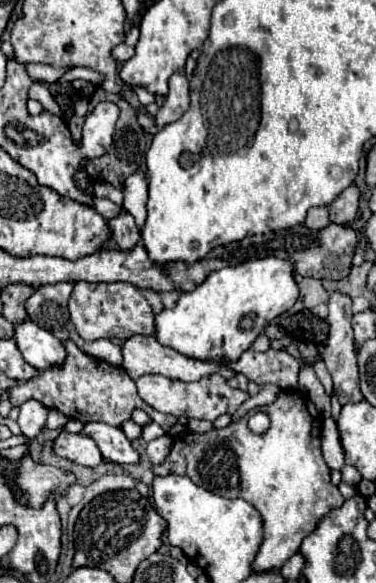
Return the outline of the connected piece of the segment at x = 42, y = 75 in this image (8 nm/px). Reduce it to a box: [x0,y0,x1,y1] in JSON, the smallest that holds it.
[25,63,69,83]

